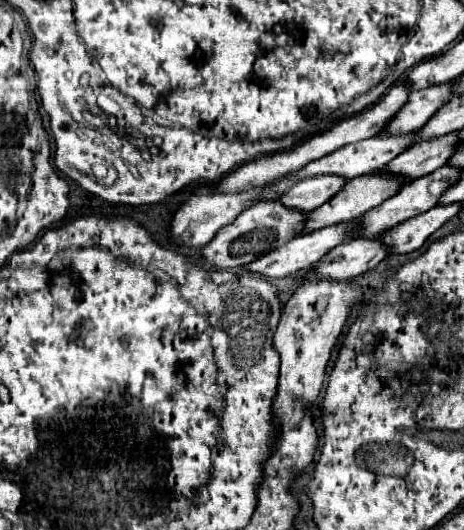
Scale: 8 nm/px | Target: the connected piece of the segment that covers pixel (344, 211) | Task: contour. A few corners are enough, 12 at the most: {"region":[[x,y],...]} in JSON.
{"region":[[361,175],[305,215],[299,235],[353,221],[403,185]]}

